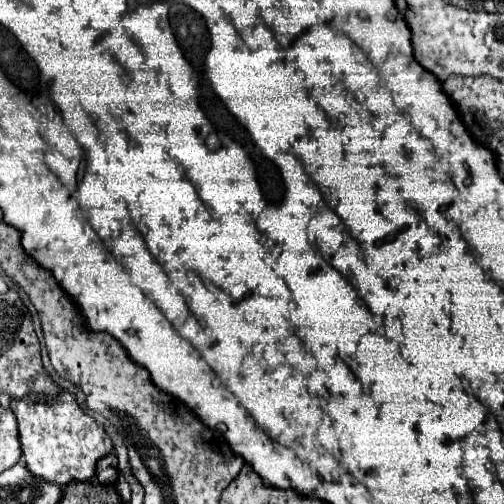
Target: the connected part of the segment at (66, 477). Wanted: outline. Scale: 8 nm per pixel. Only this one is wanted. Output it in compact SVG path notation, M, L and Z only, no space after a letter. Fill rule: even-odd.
M60 393L56 397L44 399L42 395L28 395L24 399L12 399L10 409L16 415L18 421L18 435L20 435L20 447L22 447L22 459L32 471L32 475L38 475L38 479L52 481L60 487L68 485L70 481L90 481L96 471L98 459L108 455L112 451L112 441L106 437L104 428L98 425L92 417L88 417L80 405L76 403L76 397L72 393Z

